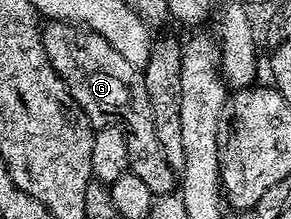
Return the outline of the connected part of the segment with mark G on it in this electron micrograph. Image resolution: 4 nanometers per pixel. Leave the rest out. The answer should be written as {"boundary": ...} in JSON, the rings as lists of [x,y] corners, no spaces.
{"boundary":[[[53,20],[43,25],[42,35],[50,66],[54,66],[74,102],[86,114],[89,124],[93,129],[122,130],[122,138],[126,138],[126,151],[130,154],[128,171],[142,178],[142,183],[151,190],[153,197],[169,195],[177,187],[178,176],[170,170],[170,162],[166,162],[162,155],[162,146],[158,146],[158,137],[154,134],[154,114],[150,114],[150,98],[146,98],[143,71],[126,62],[126,58],[122,58],[122,54],[118,54],[118,50],[114,50],[97,32],[87,31],[74,24],[66,24],[63,20]]]}

